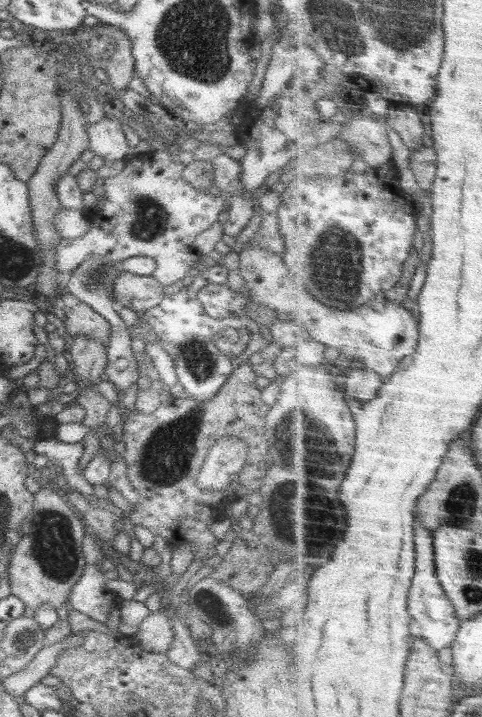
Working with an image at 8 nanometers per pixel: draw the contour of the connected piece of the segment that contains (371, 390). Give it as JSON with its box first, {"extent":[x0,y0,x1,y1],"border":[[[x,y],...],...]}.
{"extent":[344,365,386,402],"border":[[[352,365],[344,380],[345,391],[360,402],[371,401],[380,396],[380,390],[384,387],[386,380],[382,375],[370,367]]]}

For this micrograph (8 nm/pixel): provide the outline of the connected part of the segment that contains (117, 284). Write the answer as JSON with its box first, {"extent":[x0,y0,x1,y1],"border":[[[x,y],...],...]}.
{"extent":[113,267,163,314],"border":[[[124,267],[113,280],[113,300],[138,314],[155,307],[163,299],[163,289],[153,275],[140,276]]]}

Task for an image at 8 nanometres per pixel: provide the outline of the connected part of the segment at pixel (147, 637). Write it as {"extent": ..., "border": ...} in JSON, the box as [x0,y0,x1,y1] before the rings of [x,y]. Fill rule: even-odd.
{"extent":[135,608,175,653],"border":[[[164,608],[150,613],[139,624],[135,637],[139,645],[151,653],[164,653],[175,637],[172,625],[172,615],[165,612]]]}

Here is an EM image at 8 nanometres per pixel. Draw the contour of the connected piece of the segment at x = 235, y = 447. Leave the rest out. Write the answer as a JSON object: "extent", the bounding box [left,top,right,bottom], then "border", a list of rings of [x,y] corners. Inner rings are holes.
{"extent":[197,437,247,493],"border":[[[234,437],[217,440],[200,468],[197,486],[205,493],[221,493],[227,487],[237,485],[237,479],[246,472],[247,465],[246,442]]]}

